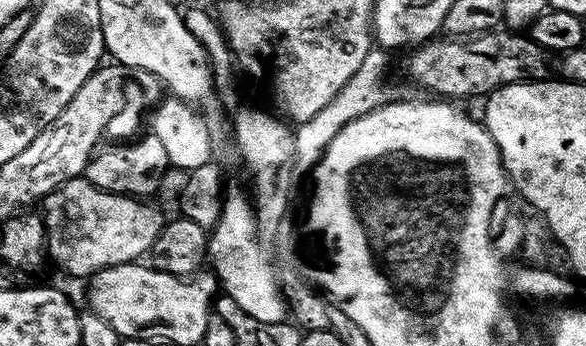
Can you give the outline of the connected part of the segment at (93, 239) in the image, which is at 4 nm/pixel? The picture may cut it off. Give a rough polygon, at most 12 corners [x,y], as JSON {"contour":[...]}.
{"contour":[[71,179],[45,200],[49,251],[73,274],[142,260],[165,218]]}

